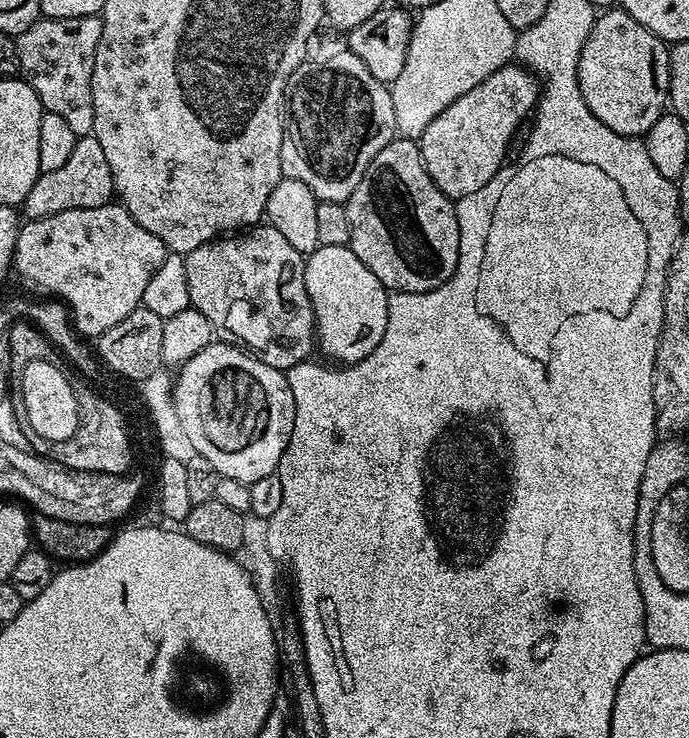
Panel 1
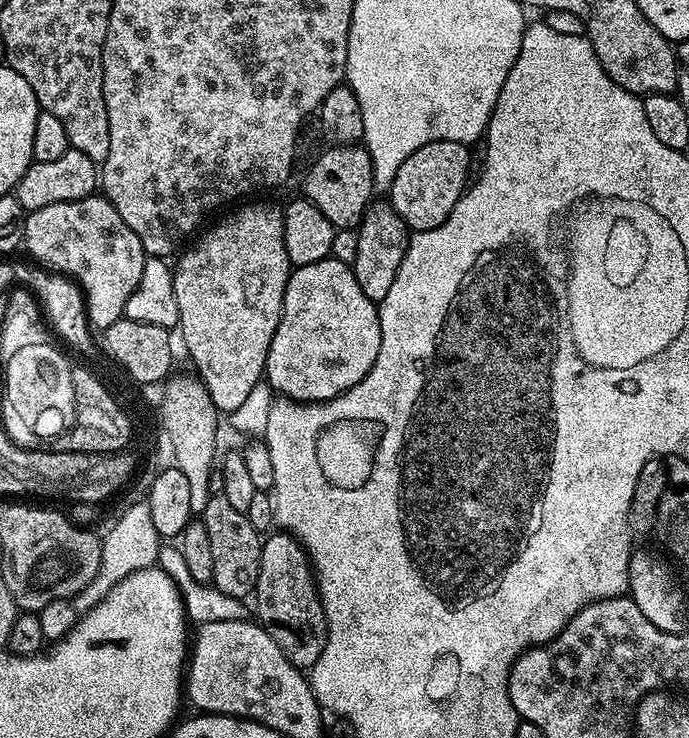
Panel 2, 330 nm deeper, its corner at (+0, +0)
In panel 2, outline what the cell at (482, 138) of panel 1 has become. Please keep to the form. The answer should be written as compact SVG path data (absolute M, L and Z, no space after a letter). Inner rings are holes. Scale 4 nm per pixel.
M439 140L422 146L422 150L414 150L414 154L410 154L410 158L398 166L398 174L394 174L394 182L388 187L386 196L409 230L434 230L442 226L446 218L450 218L454 206L470 184L468 167L472 160L468 152L470 148L467 144Z

